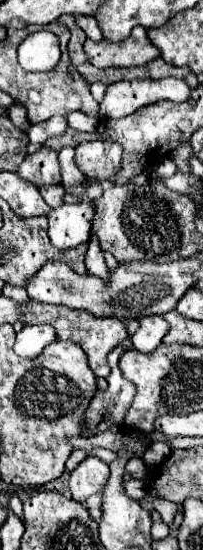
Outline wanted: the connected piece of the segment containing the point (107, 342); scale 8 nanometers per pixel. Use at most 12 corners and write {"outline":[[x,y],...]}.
{"outline":[[33,303],[25,325],[49,323],[77,343],[97,377],[129,333],[115,317]]}

